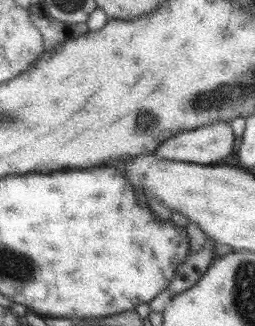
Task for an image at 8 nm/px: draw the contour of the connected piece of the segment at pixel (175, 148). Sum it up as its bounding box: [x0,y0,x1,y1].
[153,121,234,165]

